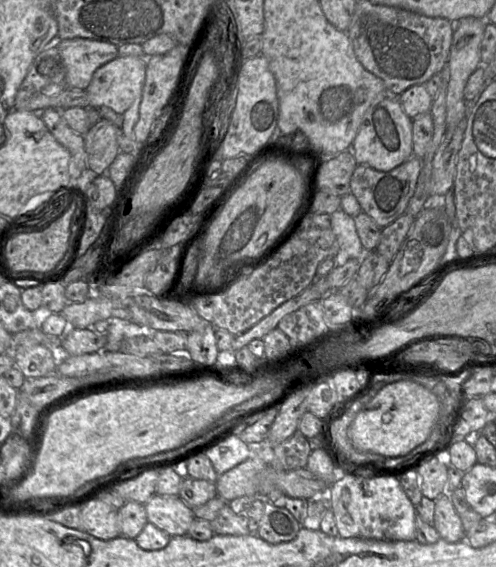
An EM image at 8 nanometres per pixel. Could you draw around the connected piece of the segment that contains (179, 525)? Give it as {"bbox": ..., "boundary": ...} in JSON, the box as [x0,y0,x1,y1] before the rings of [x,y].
{"bbox":[144,494,195,537],"boundary":[[[155,494],[144,506],[148,522],[171,537],[187,535],[195,519],[192,509],[178,495]]]}

